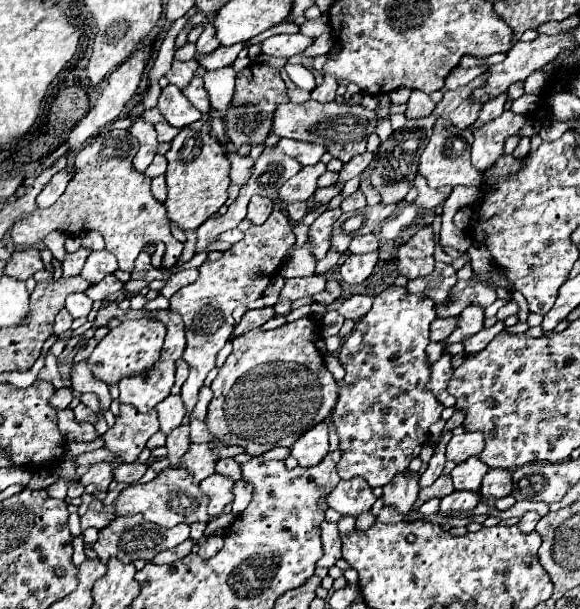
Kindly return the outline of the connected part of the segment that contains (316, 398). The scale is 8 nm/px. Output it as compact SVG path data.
M303 317L277 329L253 329L251 333L233 339L233 353L227 357L225 365L219 369L219 375L211 383L213 399L205 417L205 425L217 441L243 447L247 455L259 457L279 445L291 447L307 429L319 425L331 415L337 403L339 387L317 349L315 339L321 337L319 329L321 325L317 323L317 319Z

